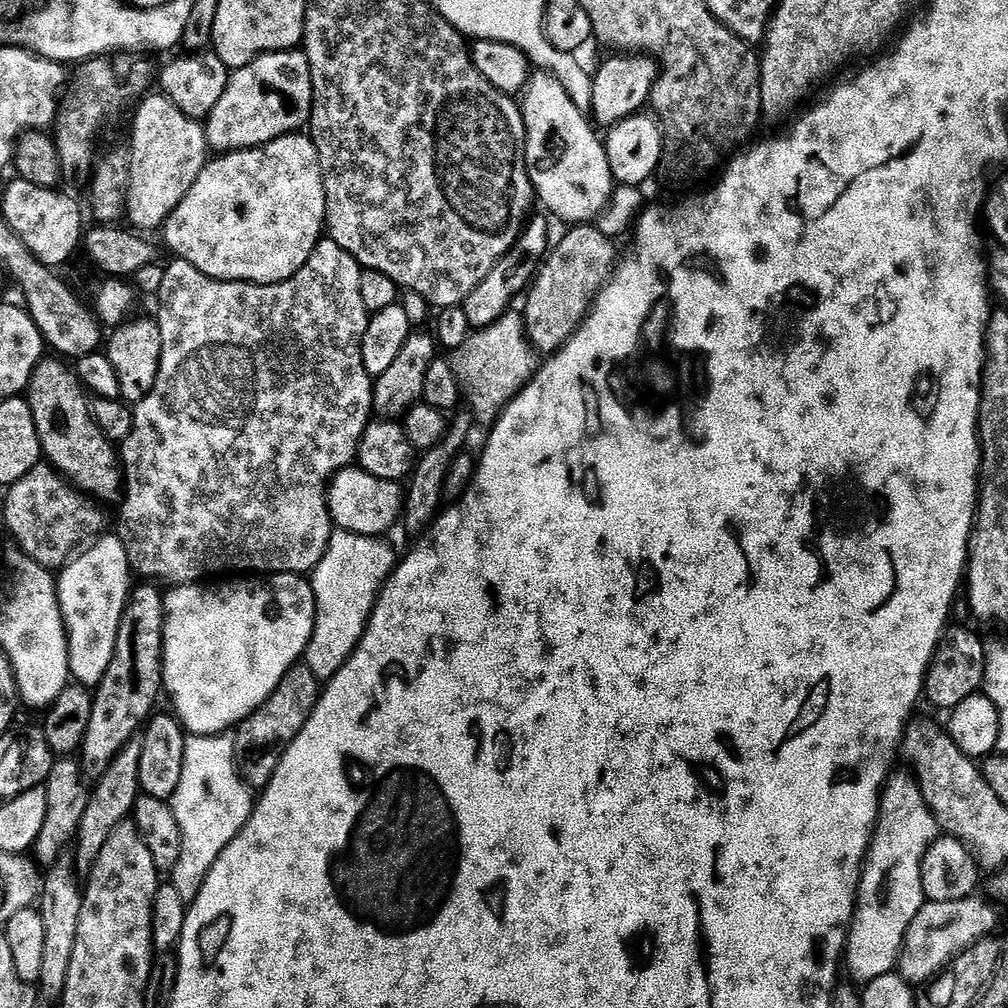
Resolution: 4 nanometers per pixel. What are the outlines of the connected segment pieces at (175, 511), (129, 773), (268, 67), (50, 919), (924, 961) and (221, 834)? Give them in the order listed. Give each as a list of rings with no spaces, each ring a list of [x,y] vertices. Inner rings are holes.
[[[327,238],[321,239],[316,245],[306,266],[302,266],[298,274],[277,284],[215,280],[202,274],[202,270],[190,266],[190,262],[179,258],[171,262],[173,264],[165,270],[164,281],[160,284],[158,323],[162,334],[162,358],[158,382],[152,393],[141,404],[135,405],[135,424],[132,433],[122,444],[122,467],[126,473],[122,539],[128,560],[132,563],[132,571],[137,577],[144,576],[140,578],[145,581],[167,586],[198,584],[229,574],[311,574],[322,562],[334,531],[328,509],[328,485],[342,469],[353,467],[360,440],[374,416],[374,377],[366,370],[362,360],[362,342],[370,313],[362,302],[360,264],[346,250],[342,250],[342,246]]]
[[[133,742],[120,752],[120,756],[113,762],[107,772],[99,779],[97,786],[91,793],[86,814],[82,814],[78,839],[75,841],[77,869],[91,869],[102,855],[106,842],[120,825],[125,823],[133,815],[137,800],[142,793],[140,791],[140,759],[142,758],[143,747]]]
[[[302,50],[266,53],[233,71],[218,106],[207,116],[204,133],[216,154],[262,148],[283,136],[301,131],[312,118],[314,82],[308,55]]]
[[[57,863],[51,869],[52,877],[46,880],[46,895],[43,897],[42,915],[46,926],[46,955],[42,960],[42,974],[38,981],[39,995],[46,1001],[56,1000],[65,995],[68,986],[70,964],[74,958],[74,942],[78,938],[78,922],[80,911],[84,905],[84,892],[76,885],[77,873],[64,865]]]
[[[976,899],[954,902],[928,900],[924,903],[904,935],[904,947],[900,949],[898,961],[898,974],[901,978],[913,986],[927,985],[972,944],[984,937],[991,937],[996,932],[996,912],[991,908],[993,905],[987,899]]]
[[[231,735],[187,737],[182,782],[170,803],[184,842],[182,858],[172,868],[170,883],[190,906],[198,898],[222,850],[234,842],[252,816],[254,792],[240,771],[236,741]]]

